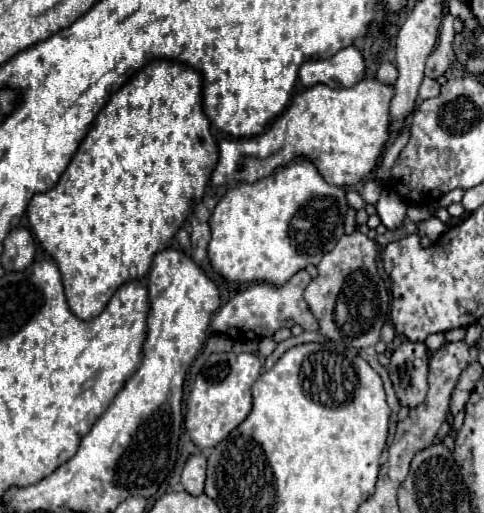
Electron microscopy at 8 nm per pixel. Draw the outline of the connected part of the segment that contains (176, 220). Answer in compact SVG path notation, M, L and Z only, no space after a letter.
M153 60L147 66L143 66L127 84L123 84L107 102L107 106L95 116L85 140L79 144L73 160L69 162L69 166L65 168L65 172L61 174L59 182L55 188L51 188L45 194L35 194L33 200L29 202L27 208L27 216L29 216L29 224L31 230L37 238L37 242L53 256L53 260L57 262L61 276L63 276L63 288L65 288L65 298L67 304L71 308L71 312L81 318L81 320L91 320L95 316L99 316L109 298L115 294L115 290L127 282L135 282L147 276L151 262L155 258L157 252L171 248L173 244L173 236L177 234L177 230L183 226L183 222L189 218L189 214L193 214L197 202L203 200L205 188L211 180L211 174L215 166L217 166L217 142L213 140L211 130L209 130L209 120L203 114L203 106L201 106L201 74L195 72L191 66L181 64L181 62L173 62L173 60Z

